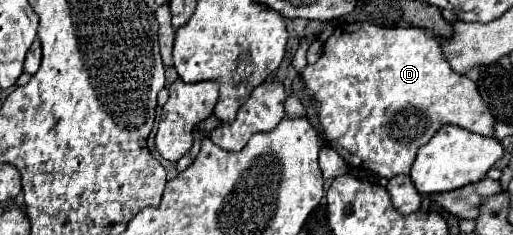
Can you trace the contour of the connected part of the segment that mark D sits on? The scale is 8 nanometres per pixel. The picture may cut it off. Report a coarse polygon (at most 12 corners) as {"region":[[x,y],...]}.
{"region":[[343,23],[287,95],[347,165],[409,175],[447,123],[493,137],[419,27]]}

